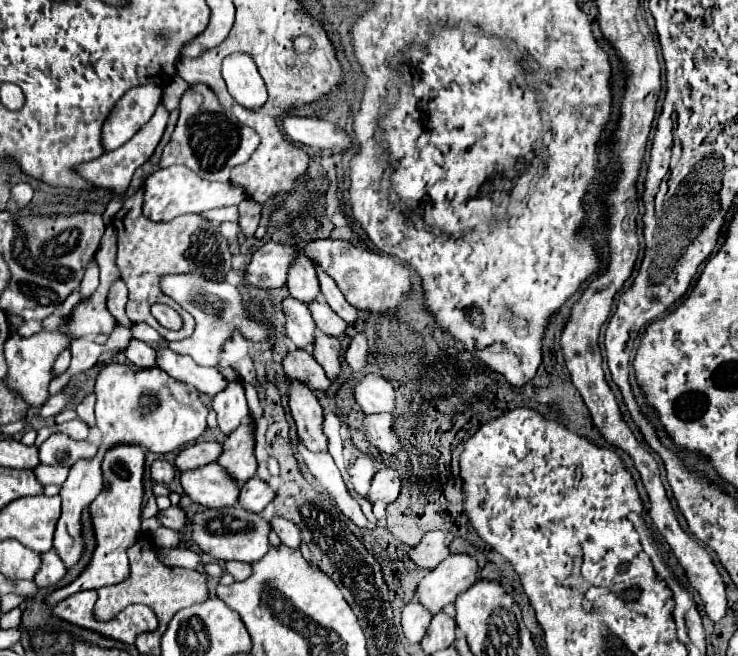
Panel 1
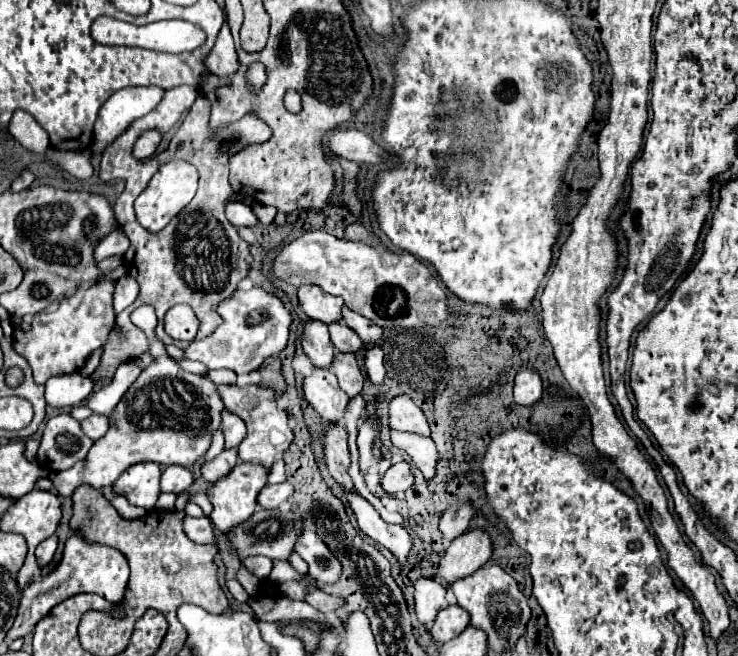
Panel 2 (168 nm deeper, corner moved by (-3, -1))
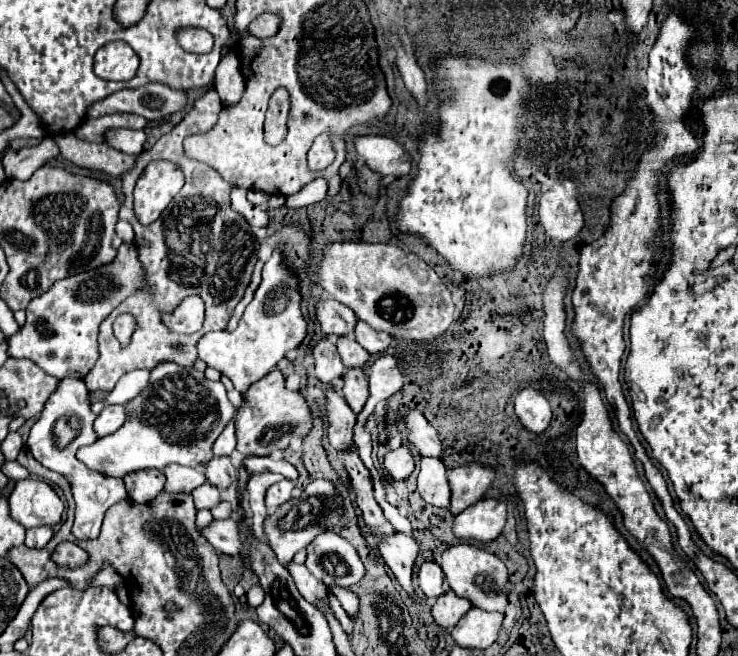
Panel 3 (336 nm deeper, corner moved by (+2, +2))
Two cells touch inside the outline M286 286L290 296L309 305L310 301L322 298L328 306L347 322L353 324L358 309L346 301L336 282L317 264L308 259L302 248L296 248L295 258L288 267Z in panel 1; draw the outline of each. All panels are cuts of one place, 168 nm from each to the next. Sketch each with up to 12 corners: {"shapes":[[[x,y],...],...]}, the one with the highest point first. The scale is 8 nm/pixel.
{"shapes":[[[296,248],[285,283],[307,305],[321,298],[313,263]],[[313,263],[321,298],[347,322],[353,324],[358,309],[346,301],[336,282]]]}

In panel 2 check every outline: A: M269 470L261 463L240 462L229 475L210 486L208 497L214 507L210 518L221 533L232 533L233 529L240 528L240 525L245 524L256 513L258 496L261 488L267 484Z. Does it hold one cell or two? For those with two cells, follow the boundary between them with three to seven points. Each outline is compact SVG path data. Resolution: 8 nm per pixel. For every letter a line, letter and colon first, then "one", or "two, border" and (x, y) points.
A: one

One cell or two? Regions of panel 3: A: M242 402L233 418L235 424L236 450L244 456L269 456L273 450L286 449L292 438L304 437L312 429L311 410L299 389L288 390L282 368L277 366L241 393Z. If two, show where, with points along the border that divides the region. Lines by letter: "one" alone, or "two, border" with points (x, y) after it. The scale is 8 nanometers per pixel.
A: one

